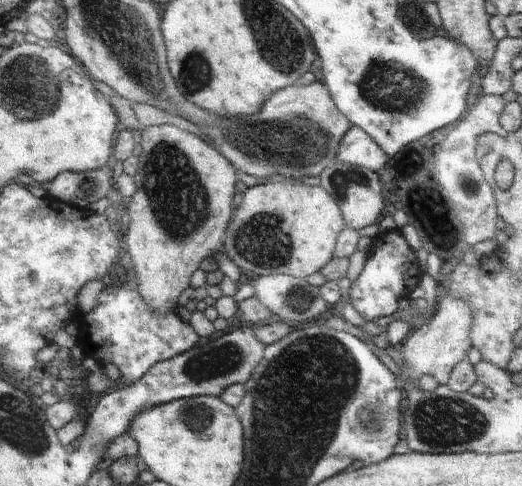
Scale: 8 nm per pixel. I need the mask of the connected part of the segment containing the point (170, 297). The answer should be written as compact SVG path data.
M169 124L143 127L142 153L135 173L136 192L131 196L128 214L126 246L134 263L134 276L138 279L142 298L155 311L169 311L181 304L182 292L191 286L190 277L200 262L223 248L225 230L232 218L232 202L236 190L234 166L224 160L214 148L190 131Z

